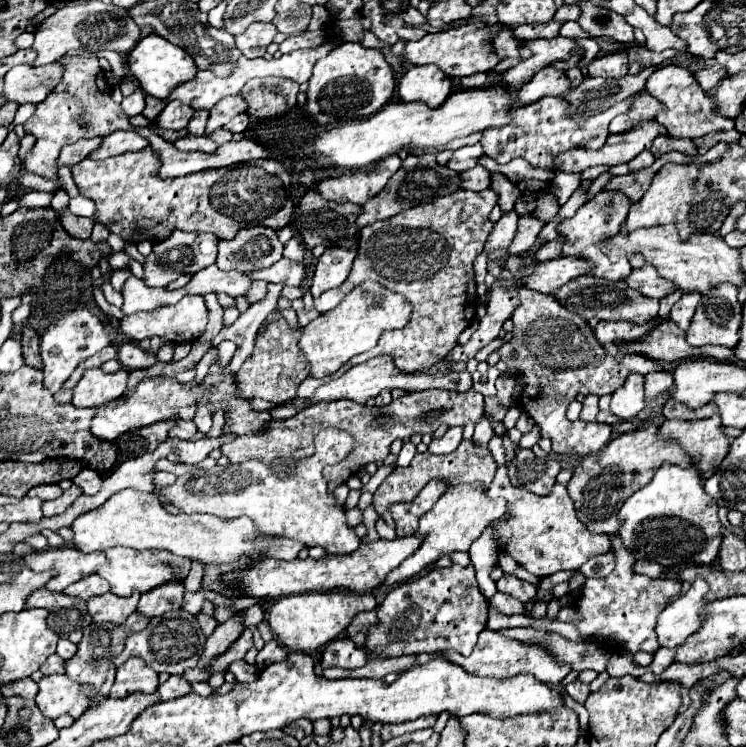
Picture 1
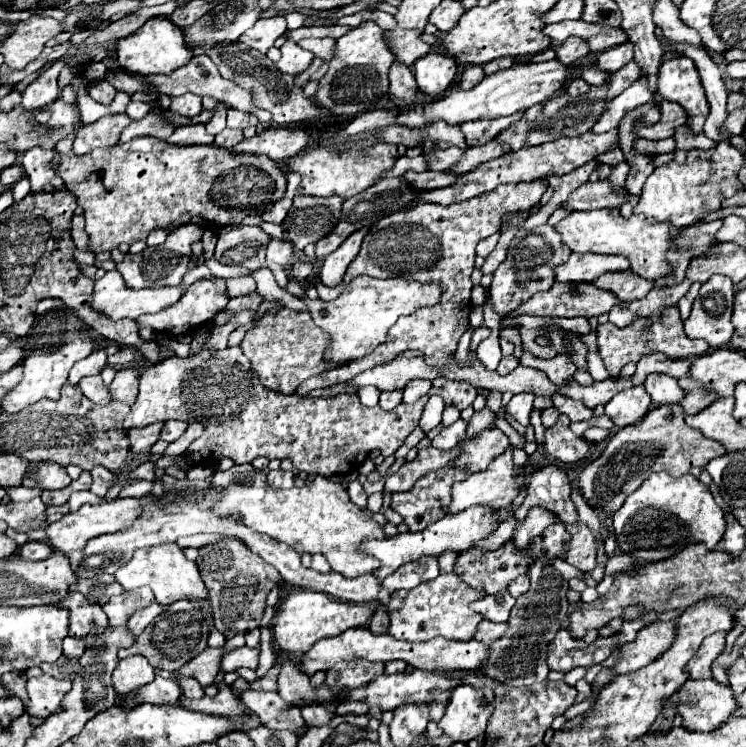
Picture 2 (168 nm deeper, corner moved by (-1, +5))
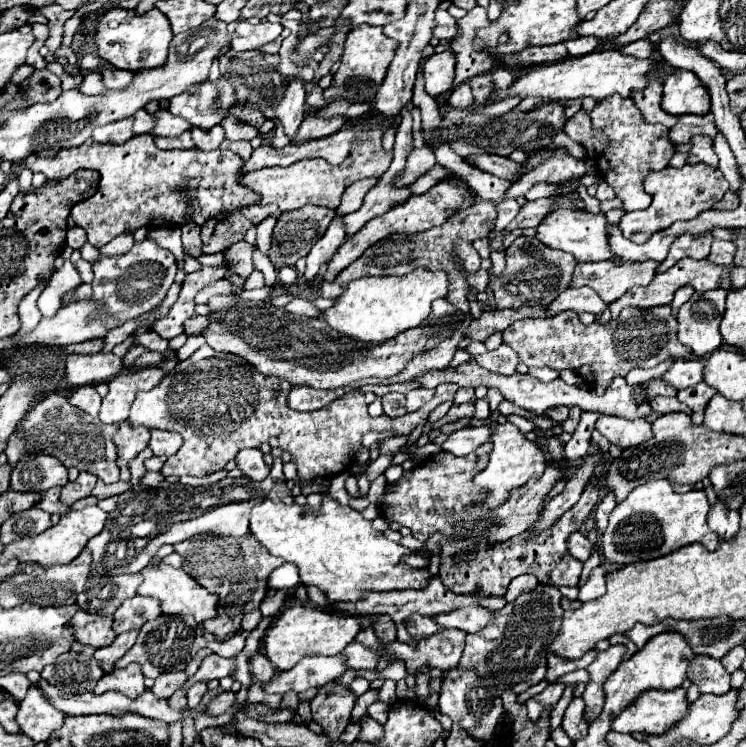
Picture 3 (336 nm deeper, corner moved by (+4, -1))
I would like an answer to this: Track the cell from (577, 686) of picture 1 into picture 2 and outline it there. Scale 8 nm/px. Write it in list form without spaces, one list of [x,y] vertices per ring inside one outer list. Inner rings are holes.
[[[581,679],[581,681],[575,685],[575,689],[577,689],[577,699],[575,699],[575,705],[571,705],[571,707],[565,711],[565,717],[567,717],[567,719],[573,719],[573,717],[583,715],[583,713],[589,711],[589,709],[593,707],[593,703],[595,703],[591,685],[589,685],[585,679]]]

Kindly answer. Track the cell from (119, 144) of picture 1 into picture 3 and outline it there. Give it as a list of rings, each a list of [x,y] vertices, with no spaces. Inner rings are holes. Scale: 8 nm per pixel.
[[[162,109],[154,113],[154,119],[156,119],[156,125],[154,125],[154,131],[150,133],[154,137],[176,137],[182,131],[192,129],[192,125],[188,121],[174,117],[174,115],[170,115],[168,111],[162,111]]]

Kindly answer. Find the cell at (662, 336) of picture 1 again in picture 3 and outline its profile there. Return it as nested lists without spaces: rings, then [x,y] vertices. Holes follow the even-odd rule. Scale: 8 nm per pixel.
[[[660,305],[660,307],[650,307],[650,309],[628,307],[622,311],[622,315],[616,321],[612,319],[604,325],[602,323],[582,325],[578,319],[578,313],[564,311],[564,313],[558,313],[556,317],[516,321],[502,335],[504,335],[504,343],[510,345],[518,353],[520,363],[524,363],[528,367],[550,367],[556,371],[562,371],[568,367],[574,373],[578,373],[586,383],[590,383],[596,391],[604,391],[610,385],[610,379],[614,379],[616,375],[626,375],[632,367],[648,369],[666,359],[690,359],[692,351],[688,351],[688,347],[684,347],[676,339],[676,327],[678,327],[678,323],[670,315],[670,305]]]

